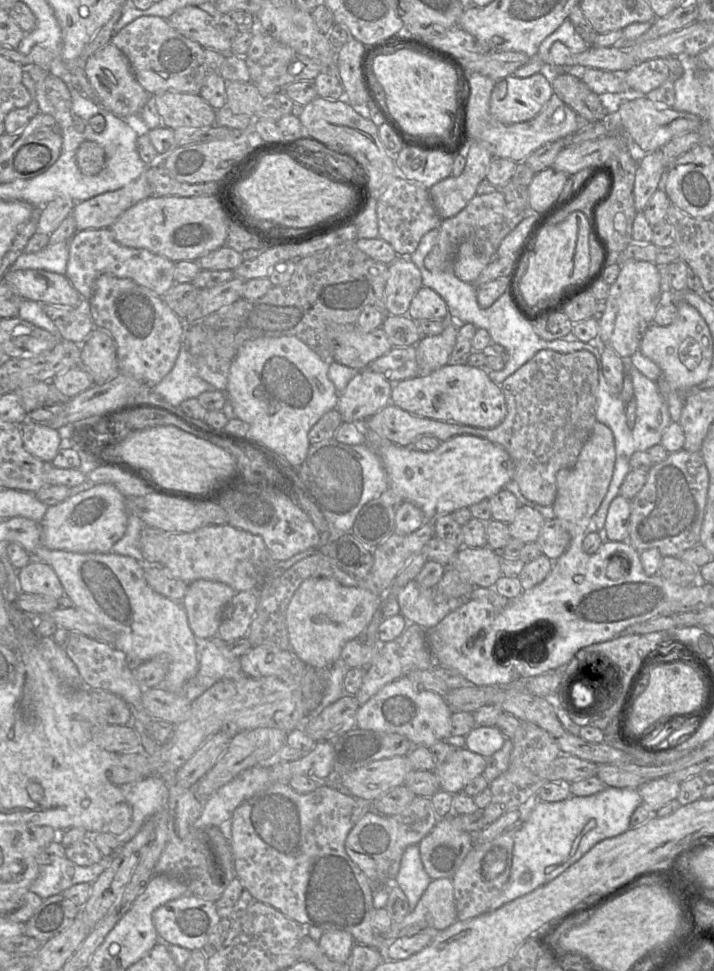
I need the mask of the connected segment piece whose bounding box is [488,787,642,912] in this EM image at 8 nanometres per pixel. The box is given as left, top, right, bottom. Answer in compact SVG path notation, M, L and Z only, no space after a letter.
M606 787L590 796L573 796L559 802L538 802L514 837L512 865L507 883L492 900L488 912L552 881L600 841L630 828L630 818L642 804L638 788Z

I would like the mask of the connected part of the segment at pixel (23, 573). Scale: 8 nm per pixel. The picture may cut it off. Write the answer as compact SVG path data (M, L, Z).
M32 559L17 571L19 590L59 600L64 589L55 571L45 562Z

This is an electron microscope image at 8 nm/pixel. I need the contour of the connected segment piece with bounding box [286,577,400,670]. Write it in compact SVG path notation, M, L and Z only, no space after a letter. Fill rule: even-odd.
M327 577L308 578L300 584L286 609L291 650L310 668L325 670L338 663L344 645L366 630L380 607L385 618L400 613L396 596L383 601L383 597L367 589L344 586Z

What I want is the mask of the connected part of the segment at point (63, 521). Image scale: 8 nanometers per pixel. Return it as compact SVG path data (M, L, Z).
M98 484L48 507L41 525L41 543L50 550L107 553L127 529L126 498L110 484Z

